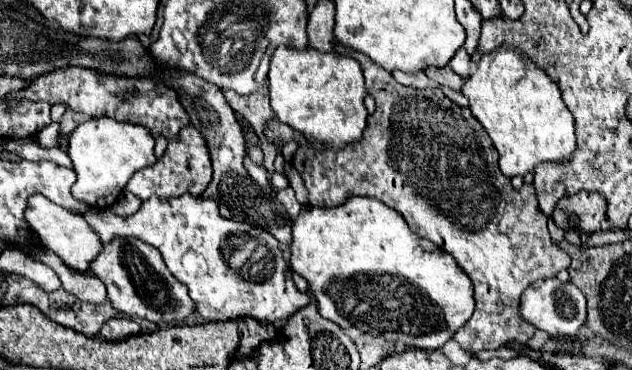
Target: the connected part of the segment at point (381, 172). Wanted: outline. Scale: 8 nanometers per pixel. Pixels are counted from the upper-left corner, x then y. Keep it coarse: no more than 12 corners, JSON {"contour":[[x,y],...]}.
{"contour":[[335,42],[377,110],[315,154],[265,124],[311,206],[397,210],[473,282],[463,350],[525,344],[523,290],[571,258],[469,108]]}

